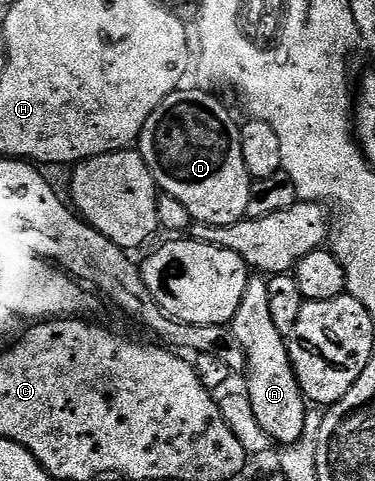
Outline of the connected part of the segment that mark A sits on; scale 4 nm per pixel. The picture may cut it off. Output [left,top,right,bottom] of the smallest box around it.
[231,277,307,445]

